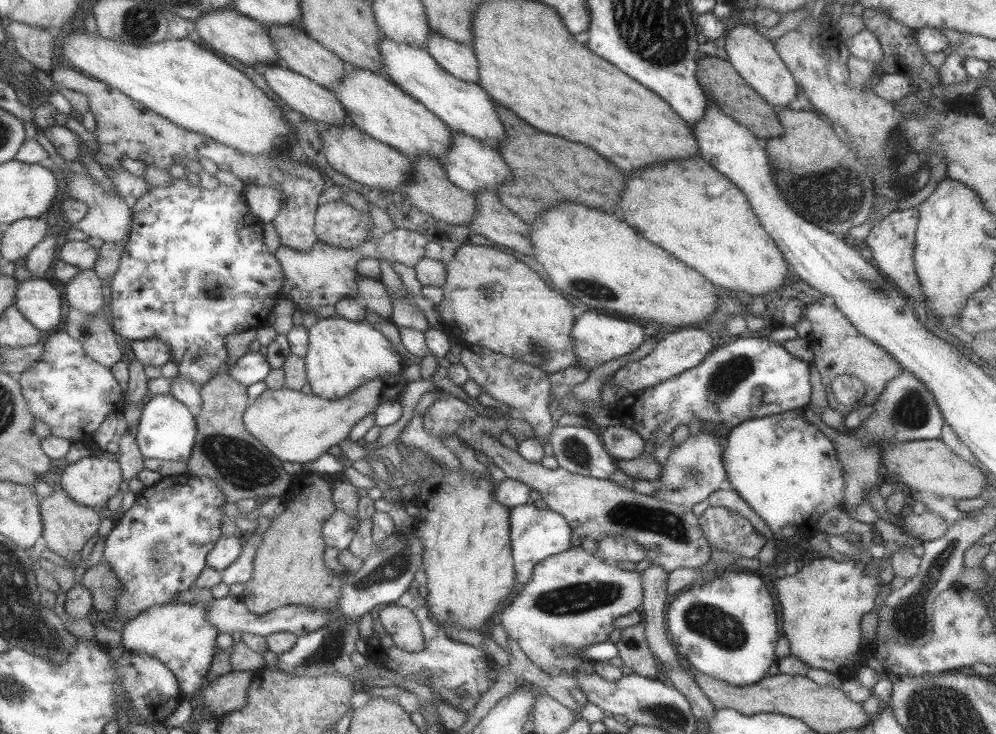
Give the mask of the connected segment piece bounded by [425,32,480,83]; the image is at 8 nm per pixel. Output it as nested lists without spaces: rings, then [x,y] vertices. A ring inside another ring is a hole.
[[[437,33],[429,34],[425,43],[430,56],[455,78],[479,83],[478,60],[472,48]]]

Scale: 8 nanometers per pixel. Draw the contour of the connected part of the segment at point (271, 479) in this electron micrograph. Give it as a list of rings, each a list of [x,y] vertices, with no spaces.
[[[222,371],[205,382],[200,392],[202,406],[200,414],[195,416],[198,430],[186,473],[212,478],[226,496],[226,503],[236,503],[243,498],[264,501],[283,496],[292,486],[293,475],[245,427],[243,416],[251,401],[247,386]]]

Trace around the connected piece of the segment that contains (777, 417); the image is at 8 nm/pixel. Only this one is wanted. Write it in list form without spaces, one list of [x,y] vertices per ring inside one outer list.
[[[786,411],[746,419],[727,430],[725,434],[722,458],[727,478],[733,489],[742,495],[750,508],[767,523],[774,539],[791,540],[793,536],[806,534],[806,530],[819,532],[817,521],[820,516],[833,506],[843,506],[846,480],[844,480],[842,466],[838,462],[834,443],[802,414]]]

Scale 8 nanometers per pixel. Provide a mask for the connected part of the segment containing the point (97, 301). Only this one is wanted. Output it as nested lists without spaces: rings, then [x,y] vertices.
[[[81,269],[65,283],[64,299],[72,308],[78,308],[84,315],[92,316],[100,313],[104,304],[104,296],[100,277],[94,269]]]

